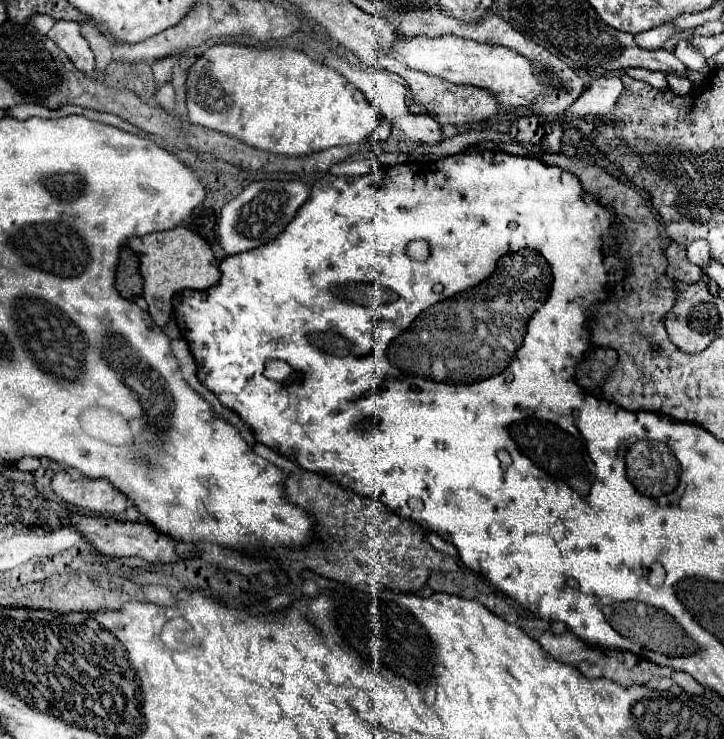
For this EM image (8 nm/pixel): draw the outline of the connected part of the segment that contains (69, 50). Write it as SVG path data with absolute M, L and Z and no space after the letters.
M59 20L51 30L49 30L49 38L69 56L69 60L73 62L73 66L91 76L93 68L95 68L95 60L93 60L93 52L87 44L87 40L81 36L79 32L79 24L77 22L65 22Z

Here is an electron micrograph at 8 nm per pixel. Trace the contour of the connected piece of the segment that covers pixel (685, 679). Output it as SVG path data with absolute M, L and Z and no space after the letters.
M675 672L673 674L673 682L677 684L677 686L681 686L687 694L703 694L705 692L705 688L701 686L701 684L697 684L689 674L685 674L685 672Z

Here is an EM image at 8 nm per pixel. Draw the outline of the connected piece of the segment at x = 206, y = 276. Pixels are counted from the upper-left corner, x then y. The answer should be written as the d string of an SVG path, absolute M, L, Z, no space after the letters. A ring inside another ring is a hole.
M177 226L173 230L165 230L165 232L147 234L147 236L141 236L141 238L131 238L129 248L141 260L141 276L145 278L143 296L149 302L149 314L159 328L165 328L173 320L171 300L173 300L175 294L179 294L187 288L207 290L207 288L215 286L221 278L219 262L213 256L213 250L209 248L209 244L201 236L197 236L195 232L191 232L183 226ZM153 298L161 300L161 304L163 304L161 310L153 306Z

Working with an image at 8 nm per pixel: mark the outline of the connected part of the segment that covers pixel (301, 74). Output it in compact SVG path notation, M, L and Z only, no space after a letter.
M213 44L189 68L185 86L191 124L231 134L249 146L285 156L305 156L331 146L359 144L369 138L381 120L379 108L333 68L311 60L301 50L281 46L261 50L243 44Z

